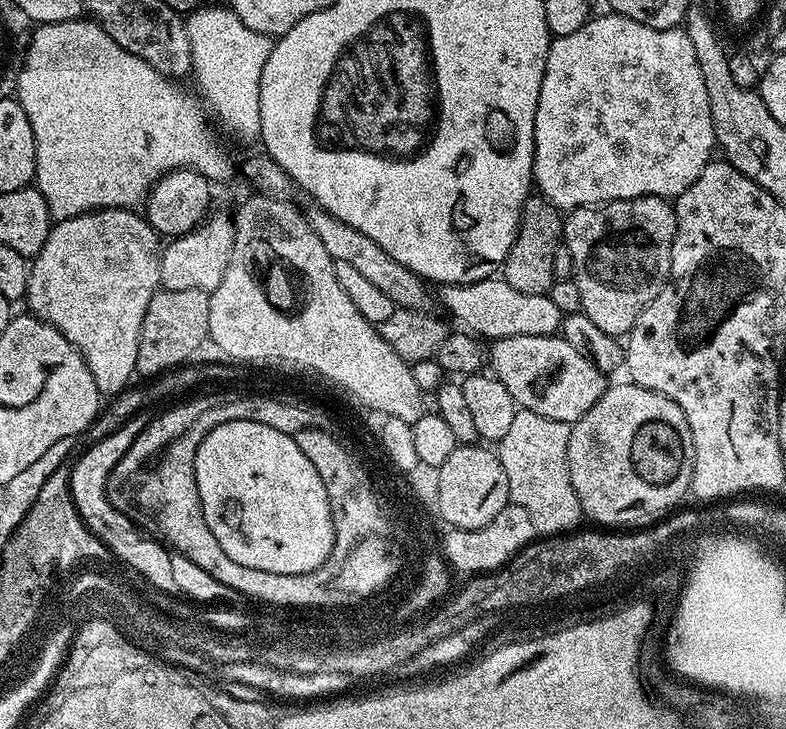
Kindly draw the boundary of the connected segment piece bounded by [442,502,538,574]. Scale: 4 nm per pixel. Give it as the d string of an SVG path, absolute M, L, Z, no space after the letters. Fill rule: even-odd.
M509 502L502 510L498 510L495 518L490 518L486 526L478 530L462 530L454 528L445 531L442 536L442 556L453 569L467 574L483 574L496 572L509 564L526 545L537 539L534 522L530 522L530 514L522 510L522 506Z

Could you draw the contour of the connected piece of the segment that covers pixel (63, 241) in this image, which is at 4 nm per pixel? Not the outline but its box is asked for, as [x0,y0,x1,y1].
[26,208,162,398]

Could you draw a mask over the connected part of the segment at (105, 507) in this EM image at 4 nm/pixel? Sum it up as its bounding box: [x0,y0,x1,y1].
[71,411,150,526]

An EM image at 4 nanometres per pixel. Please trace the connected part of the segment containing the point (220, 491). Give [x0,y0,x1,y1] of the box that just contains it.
[194,420,335,575]

